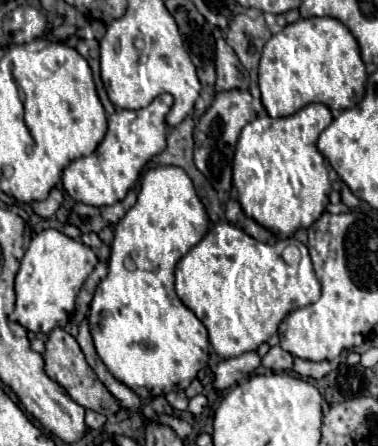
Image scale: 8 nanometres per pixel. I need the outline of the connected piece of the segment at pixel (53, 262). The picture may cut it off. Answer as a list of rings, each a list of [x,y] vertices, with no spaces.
[[[52,228],[36,234],[16,274],[16,322],[30,332],[44,334],[54,328],[64,328],[70,320],[70,312],[74,310],[76,294],[84,280],[90,276],[90,272],[96,268],[96,264],[96,254],[82,242],[76,242]]]

